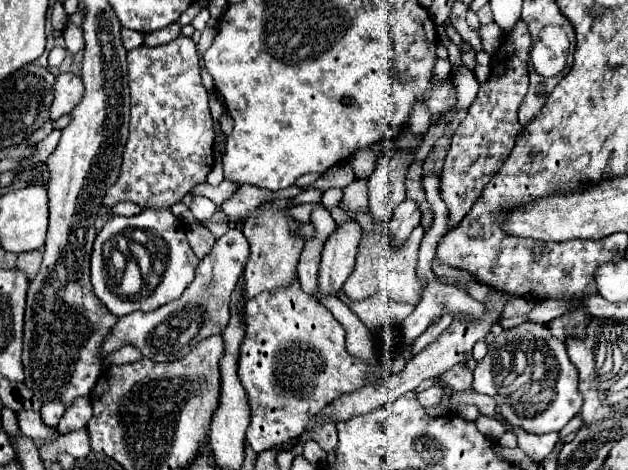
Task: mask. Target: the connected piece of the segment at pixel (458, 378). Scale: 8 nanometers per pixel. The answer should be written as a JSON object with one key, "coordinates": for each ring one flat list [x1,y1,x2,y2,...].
{"coordinates":[[458,364,458,368,452,368,450,372,444,372,440,378,436,378,436,382,450,386,454,392,474,390,472,388,472,372,466,370,464,364]]}

